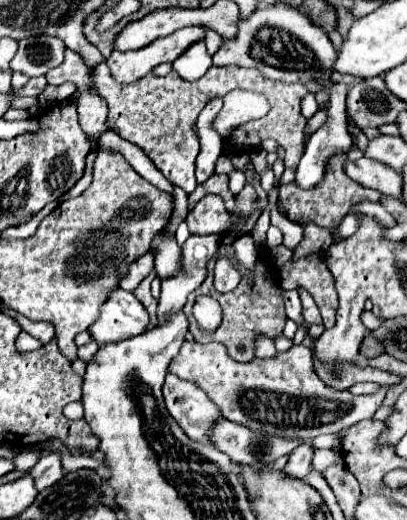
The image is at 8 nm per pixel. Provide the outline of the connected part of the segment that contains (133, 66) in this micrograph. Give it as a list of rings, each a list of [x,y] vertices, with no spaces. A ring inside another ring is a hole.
[[[183,27],[181,31],[175,31],[173,35],[167,35],[165,39],[155,39],[143,49],[121,53],[113,51],[107,59],[109,71],[117,83],[133,83],[159,63],[175,61],[191,43],[205,37],[203,27]]]

